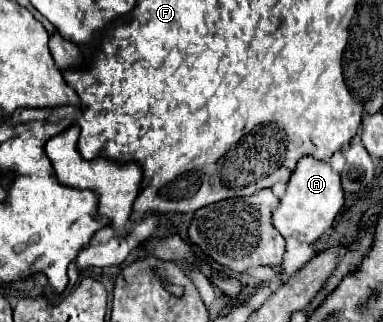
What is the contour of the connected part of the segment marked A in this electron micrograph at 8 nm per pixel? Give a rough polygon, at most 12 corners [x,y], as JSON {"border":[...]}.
{"border":[[303,157],[273,211],[283,237],[313,245],[345,195],[339,173]]}

